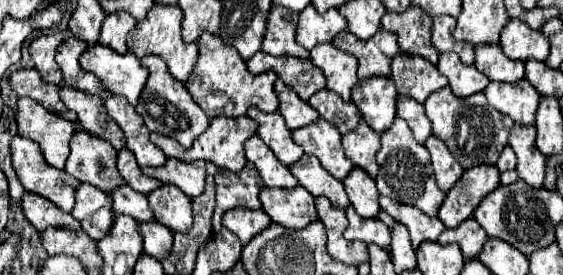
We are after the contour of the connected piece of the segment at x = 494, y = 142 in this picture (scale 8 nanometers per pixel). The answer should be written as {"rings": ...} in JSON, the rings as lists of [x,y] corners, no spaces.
{"rings":[[[447,86],[429,96],[429,100],[425,102],[425,110],[431,120],[433,134],[447,144],[451,154],[465,170],[481,164],[495,164],[501,150],[507,146],[507,136],[513,120],[503,116],[501,112],[495,112],[495,108],[487,104],[483,92],[469,98],[455,98],[451,88]]]}

